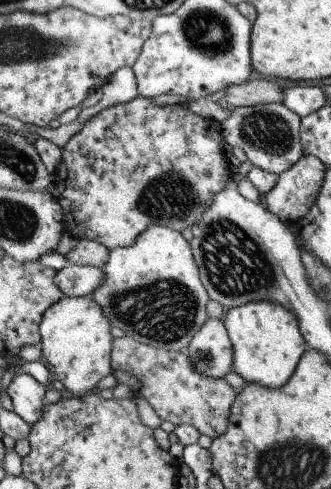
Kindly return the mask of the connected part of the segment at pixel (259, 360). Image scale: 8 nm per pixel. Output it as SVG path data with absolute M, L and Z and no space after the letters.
M251 302L225 311L222 321L232 345L231 369L248 384L272 390L282 388L308 351L297 326L297 318L273 302Z

